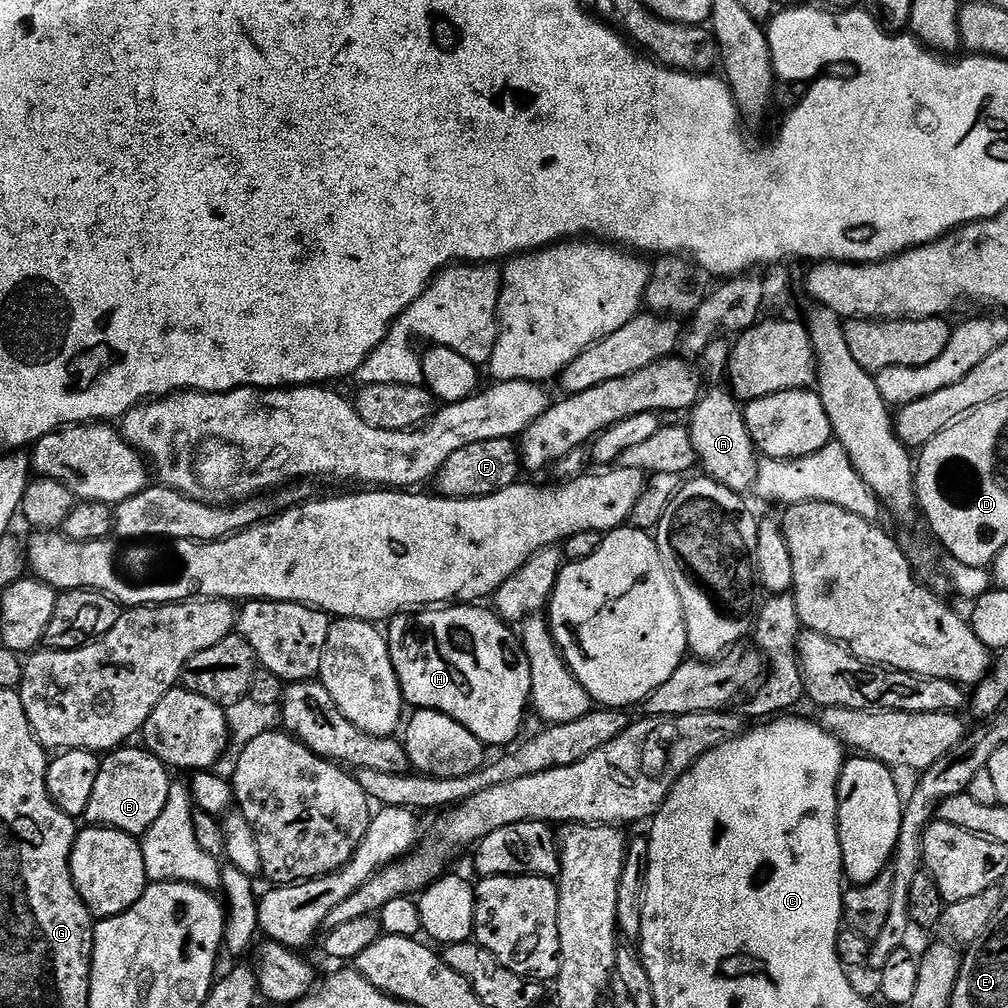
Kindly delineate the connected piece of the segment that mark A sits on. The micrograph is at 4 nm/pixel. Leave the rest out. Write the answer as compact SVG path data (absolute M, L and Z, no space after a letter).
M727 387L712 388L709 392L707 389L690 409L691 416L692 424L687 425L687 430L699 467L704 467L703 475L735 492L751 493L756 487L758 453L746 430L741 401L737 400Z

